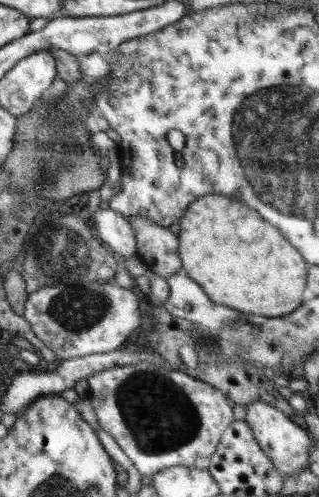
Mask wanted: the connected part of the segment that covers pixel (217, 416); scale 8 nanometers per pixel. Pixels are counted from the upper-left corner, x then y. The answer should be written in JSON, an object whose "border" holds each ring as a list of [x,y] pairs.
{"border":[[[138,362],[103,369],[88,376],[87,381],[88,401],[94,407],[99,425],[114,438],[142,476],[152,477],[177,465],[207,469],[224,430],[234,421],[232,408],[226,402],[224,393],[180,370]]]}

